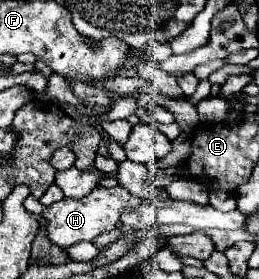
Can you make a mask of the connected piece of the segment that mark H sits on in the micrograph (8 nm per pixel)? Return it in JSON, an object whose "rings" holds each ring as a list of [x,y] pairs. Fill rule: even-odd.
{"rings":[[[96,187],[92,193],[88,193],[82,199],[62,199],[50,207],[42,207],[42,203],[38,199],[34,199],[32,195],[24,201],[26,209],[34,215],[42,215],[48,221],[48,239],[58,245],[68,249],[70,245],[78,243],[78,241],[92,241],[94,237],[106,233],[106,231],[114,231],[120,227],[120,213],[126,207],[136,207],[138,203],[142,203],[140,197],[134,197],[132,193],[126,193],[126,189],[112,187]]]}

